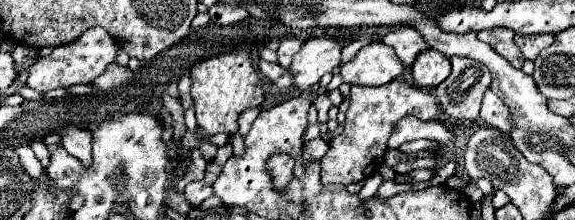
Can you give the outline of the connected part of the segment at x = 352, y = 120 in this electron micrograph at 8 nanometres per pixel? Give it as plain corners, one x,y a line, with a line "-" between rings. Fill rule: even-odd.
399,78
379,88
353,86
351,104
345,114
345,128
329,144
329,152
321,160
321,182
347,186
351,182
361,182
367,176
371,176
385,156
387,140
393,126
407,114
417,116
419,120
435,120
439,116
439,104
435,102
435,96
429,90
421,90

